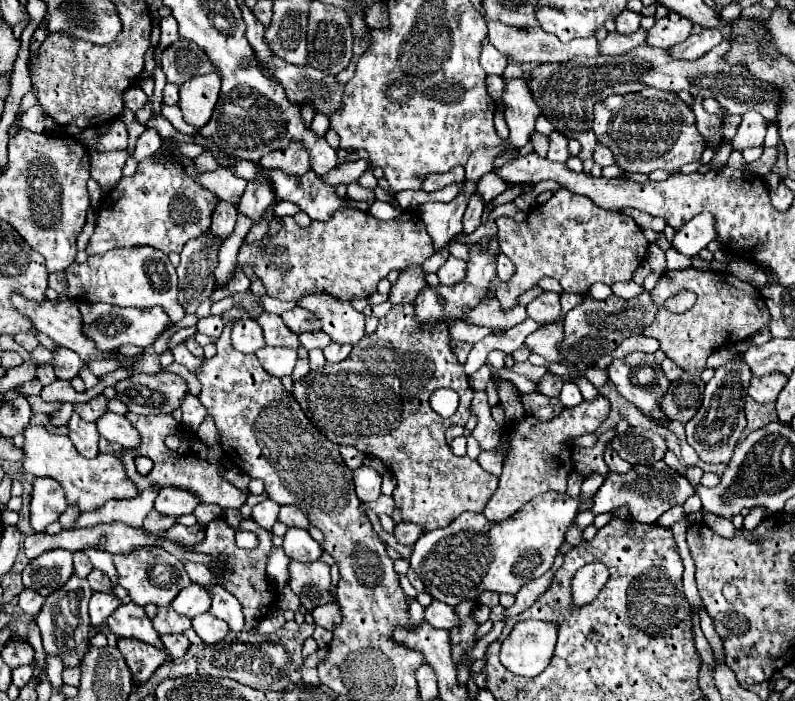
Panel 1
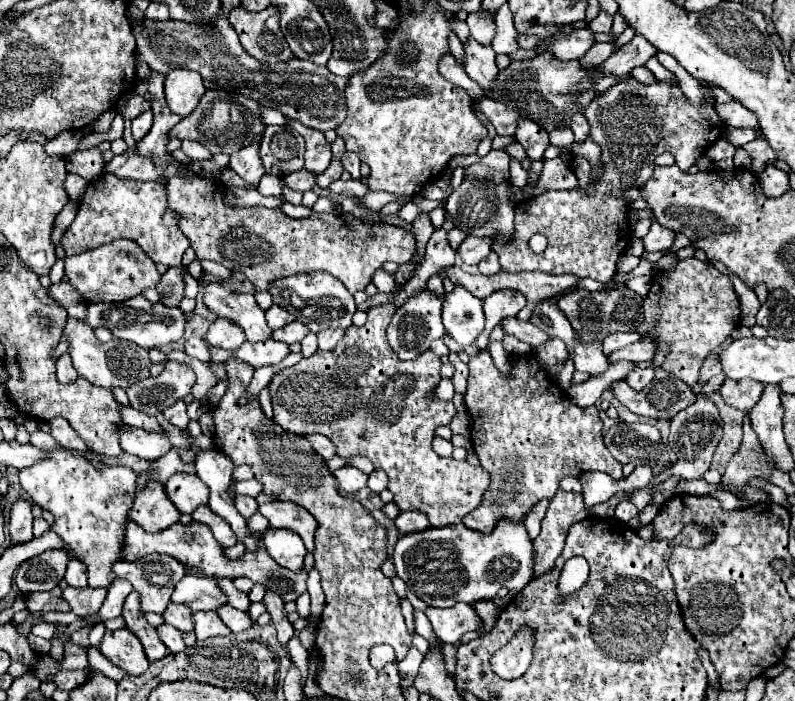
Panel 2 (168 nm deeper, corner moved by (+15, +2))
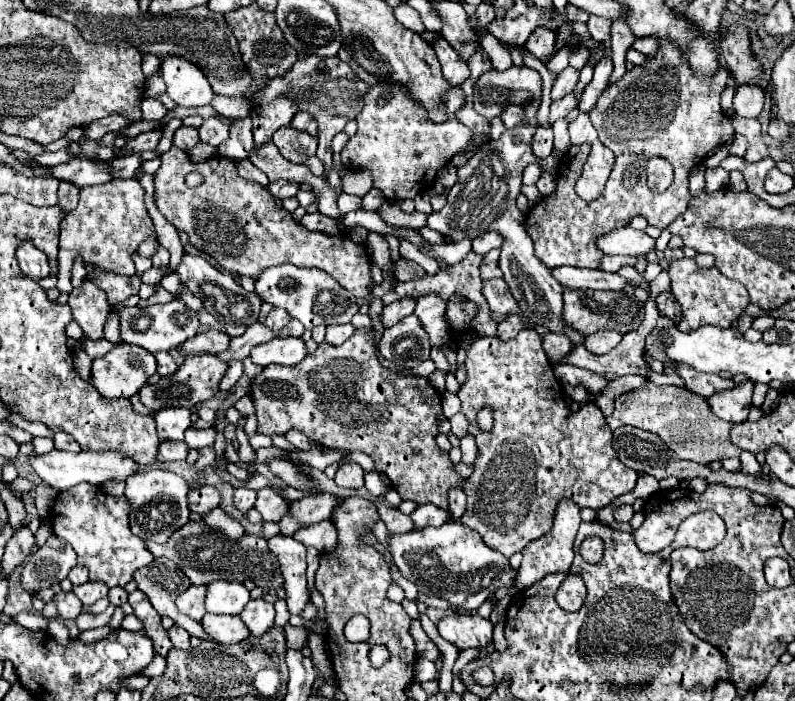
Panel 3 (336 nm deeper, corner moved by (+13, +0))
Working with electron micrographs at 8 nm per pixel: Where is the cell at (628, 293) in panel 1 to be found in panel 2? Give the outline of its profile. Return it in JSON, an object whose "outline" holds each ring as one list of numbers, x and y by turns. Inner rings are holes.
{"outline":[[635,277,635,279,631,279,631,281,627,283,627,287,633,289,635,293,647,297,647,293,649,293,649,289,651,289,651,277]]}

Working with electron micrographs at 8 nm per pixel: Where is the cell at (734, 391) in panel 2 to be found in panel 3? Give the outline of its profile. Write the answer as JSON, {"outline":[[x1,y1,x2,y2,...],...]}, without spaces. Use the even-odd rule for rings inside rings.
{"outline":[[743,381,731,389,725,389,721,393,711,395,707,401,711,405,711,411,725,421,743,423,751,409,751,397,753,397,753,383]]}

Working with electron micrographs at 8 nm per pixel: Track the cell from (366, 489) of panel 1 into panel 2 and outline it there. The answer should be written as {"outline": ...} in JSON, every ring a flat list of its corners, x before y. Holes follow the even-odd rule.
{"outline":[[341,467,335,473,335,479,339,483,339,489,347,495,357,493,361,487,367,485,367,475,361,473,357,467]]}

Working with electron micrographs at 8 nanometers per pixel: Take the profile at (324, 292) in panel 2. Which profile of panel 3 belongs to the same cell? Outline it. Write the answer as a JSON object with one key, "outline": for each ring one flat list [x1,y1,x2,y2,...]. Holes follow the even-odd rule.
{"outline":[[277,265,263,271,263,275,255,281,255,293,271,303,273,307,287,309,287,313,301,321,305,329,313,331,319,325,335,325,335,323,349,323,351,317,359,311,355,303,355,295,351,295,347,289,339,287,331,275,319,269,301,269,295,265],[287,279,293,279,295,285,287,285]]}

